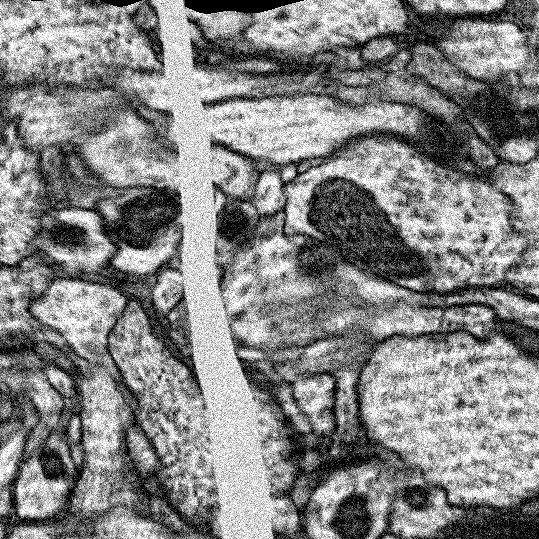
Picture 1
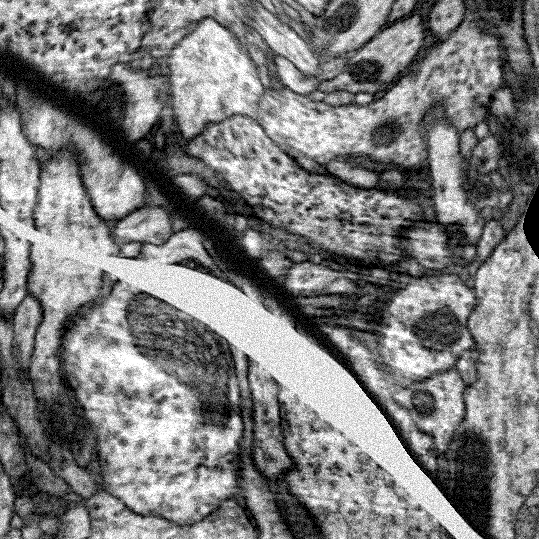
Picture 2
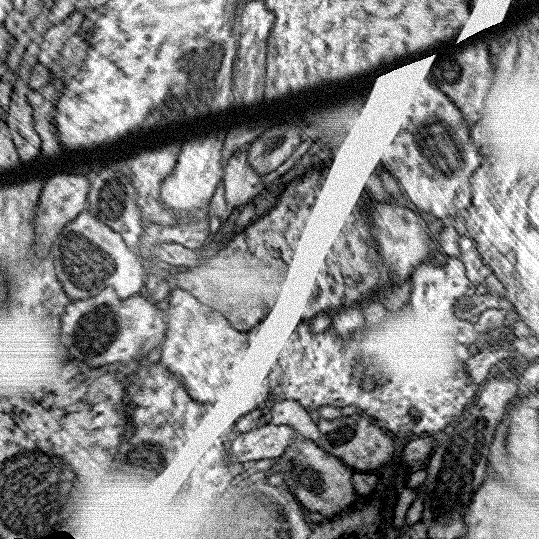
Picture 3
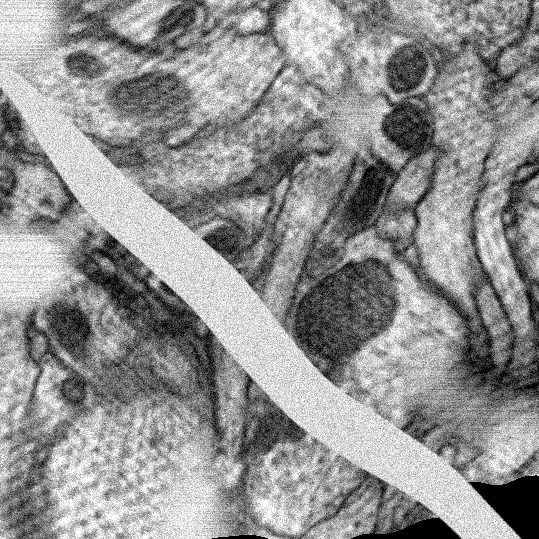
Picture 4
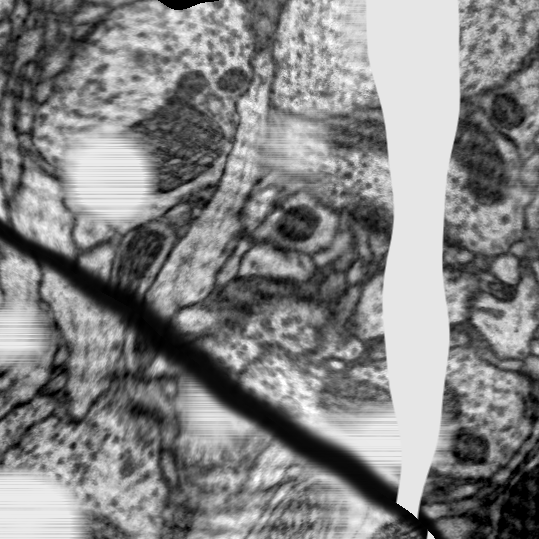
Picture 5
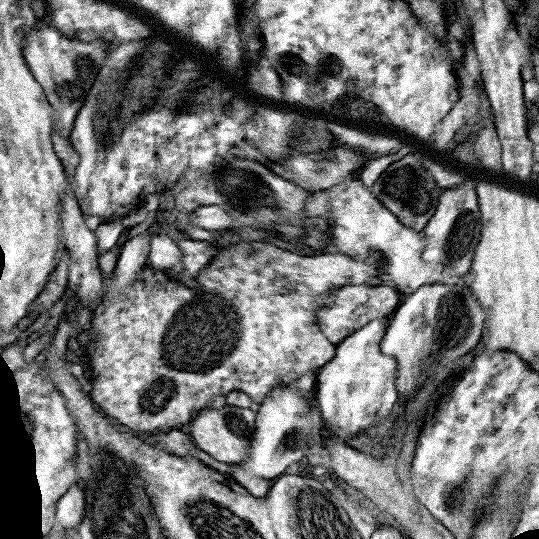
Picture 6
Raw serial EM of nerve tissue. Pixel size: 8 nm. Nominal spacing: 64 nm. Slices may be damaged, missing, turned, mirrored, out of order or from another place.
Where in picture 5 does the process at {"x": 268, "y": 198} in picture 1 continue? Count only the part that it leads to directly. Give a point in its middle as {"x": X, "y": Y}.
{"x": 90, "y": 230}

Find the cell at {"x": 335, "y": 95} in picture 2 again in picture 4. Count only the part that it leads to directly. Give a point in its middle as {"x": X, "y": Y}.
{"x": 192, "y": 38}

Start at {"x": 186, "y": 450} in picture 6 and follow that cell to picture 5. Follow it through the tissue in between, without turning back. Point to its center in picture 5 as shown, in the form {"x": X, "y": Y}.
{"x": 461, "y": 493}

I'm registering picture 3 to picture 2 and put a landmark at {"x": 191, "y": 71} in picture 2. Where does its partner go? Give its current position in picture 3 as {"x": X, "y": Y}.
{"x": 186, "y": 343}

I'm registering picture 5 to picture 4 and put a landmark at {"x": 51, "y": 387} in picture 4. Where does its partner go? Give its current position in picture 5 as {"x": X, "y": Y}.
{"x": 527, "y": 119}

